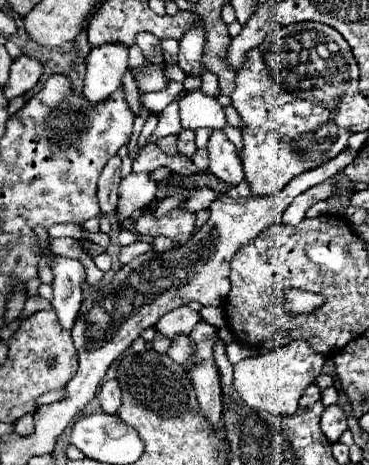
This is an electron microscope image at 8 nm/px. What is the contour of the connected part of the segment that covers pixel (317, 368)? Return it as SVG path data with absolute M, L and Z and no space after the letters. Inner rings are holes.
M296 339L284 347L272 349L264 355L244 359L234 365L234 385L240 397L256 411L266 411L274 415L294 415L298 401L308 385L320 375L326 357L320 357L304 339Z

